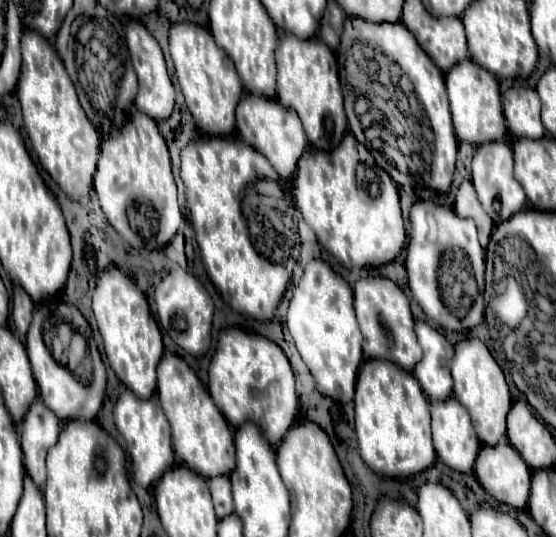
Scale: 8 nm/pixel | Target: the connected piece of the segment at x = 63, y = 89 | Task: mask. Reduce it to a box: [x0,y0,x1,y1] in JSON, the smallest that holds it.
[17,30,101,200]

